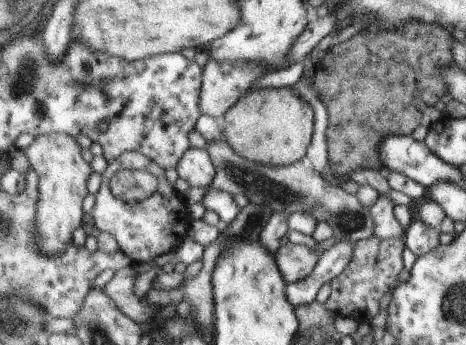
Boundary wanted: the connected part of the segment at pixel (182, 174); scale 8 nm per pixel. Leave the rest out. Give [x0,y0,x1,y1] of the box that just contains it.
[178,148,217,188]

